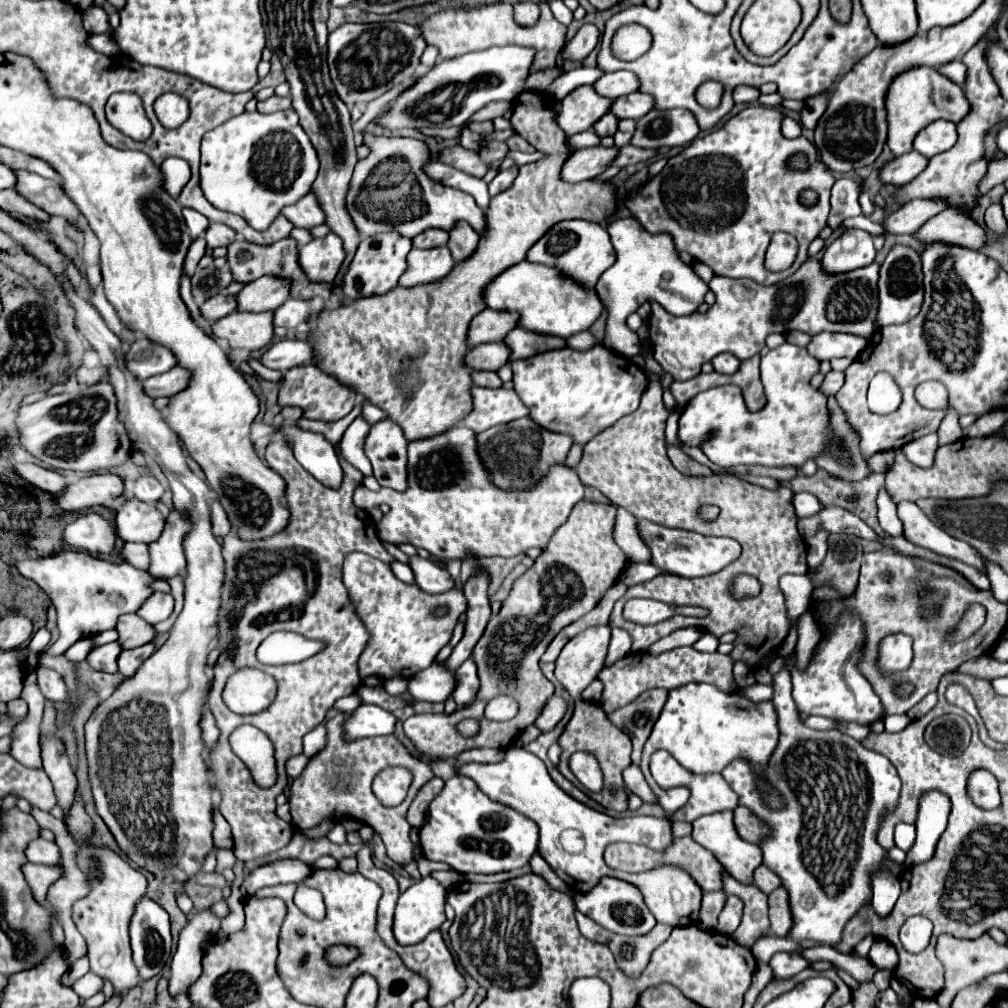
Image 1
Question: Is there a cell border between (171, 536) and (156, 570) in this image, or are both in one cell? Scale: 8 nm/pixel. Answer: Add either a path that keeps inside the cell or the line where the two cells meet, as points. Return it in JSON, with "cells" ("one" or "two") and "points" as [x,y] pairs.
{"cells":"one","points":[[170,556]]}

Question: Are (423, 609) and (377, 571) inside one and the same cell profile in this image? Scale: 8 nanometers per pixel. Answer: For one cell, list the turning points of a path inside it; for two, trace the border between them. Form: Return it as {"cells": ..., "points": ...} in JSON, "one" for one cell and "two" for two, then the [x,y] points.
{"cells":"one","points":[[423,610],[412,612],[390,606]]}

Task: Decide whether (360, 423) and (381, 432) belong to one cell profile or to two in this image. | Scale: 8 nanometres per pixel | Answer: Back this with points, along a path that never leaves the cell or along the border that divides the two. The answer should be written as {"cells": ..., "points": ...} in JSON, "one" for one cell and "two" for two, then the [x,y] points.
{"cells":"two","points":[[371,424],[371,429],[368,438],[365,440],[365,454],[367,455],[367,458],[371,461],[373,467],[373,475]]}

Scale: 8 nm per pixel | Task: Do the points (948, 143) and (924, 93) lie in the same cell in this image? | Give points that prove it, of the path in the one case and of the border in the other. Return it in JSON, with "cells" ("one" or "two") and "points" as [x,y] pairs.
{"cells":"two","points":[[914,150],[915,138],[930,123],[945,119],[957,124]]}

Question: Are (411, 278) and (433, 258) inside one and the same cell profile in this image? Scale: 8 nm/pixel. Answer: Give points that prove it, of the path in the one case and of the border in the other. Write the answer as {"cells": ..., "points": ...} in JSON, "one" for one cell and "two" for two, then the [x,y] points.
{"cells":"one","points":[[427,274]]}

